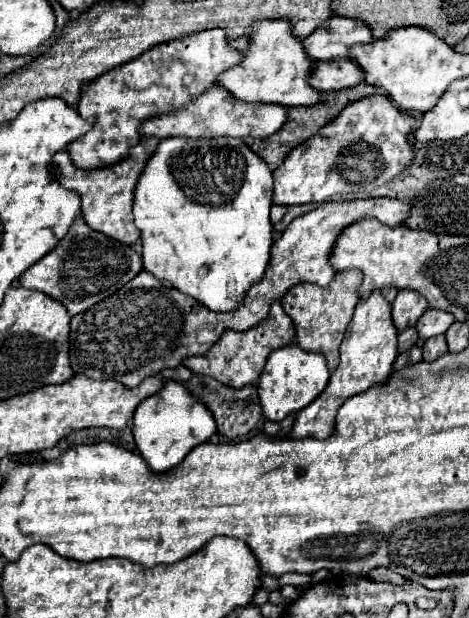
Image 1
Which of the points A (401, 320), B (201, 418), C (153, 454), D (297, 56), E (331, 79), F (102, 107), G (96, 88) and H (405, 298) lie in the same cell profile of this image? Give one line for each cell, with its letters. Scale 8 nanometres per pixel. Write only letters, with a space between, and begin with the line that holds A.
A H
B C
D
E
F G

